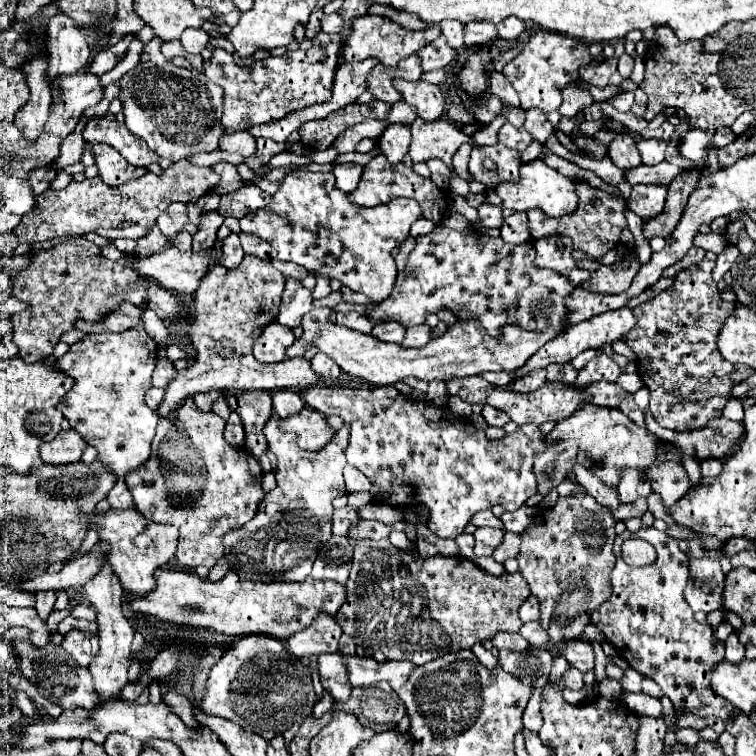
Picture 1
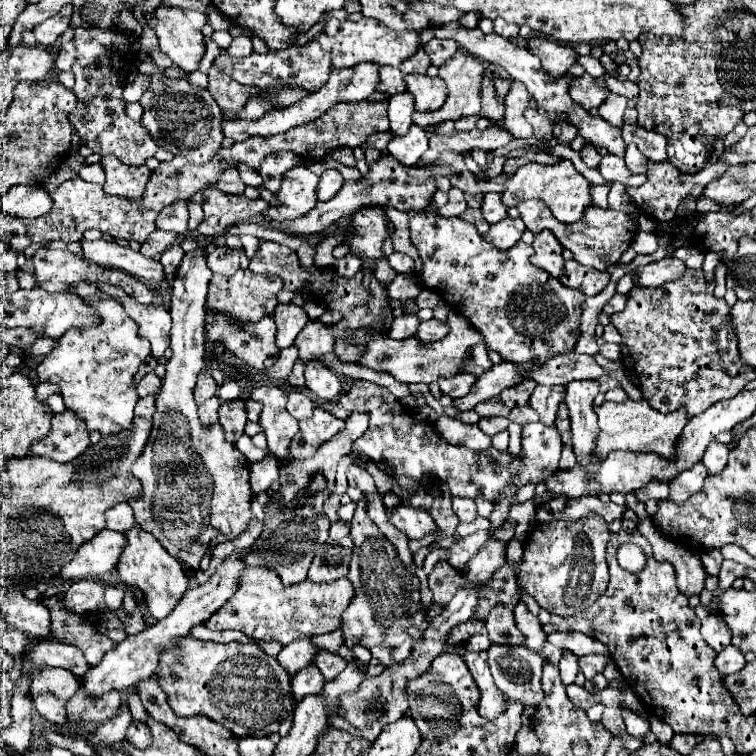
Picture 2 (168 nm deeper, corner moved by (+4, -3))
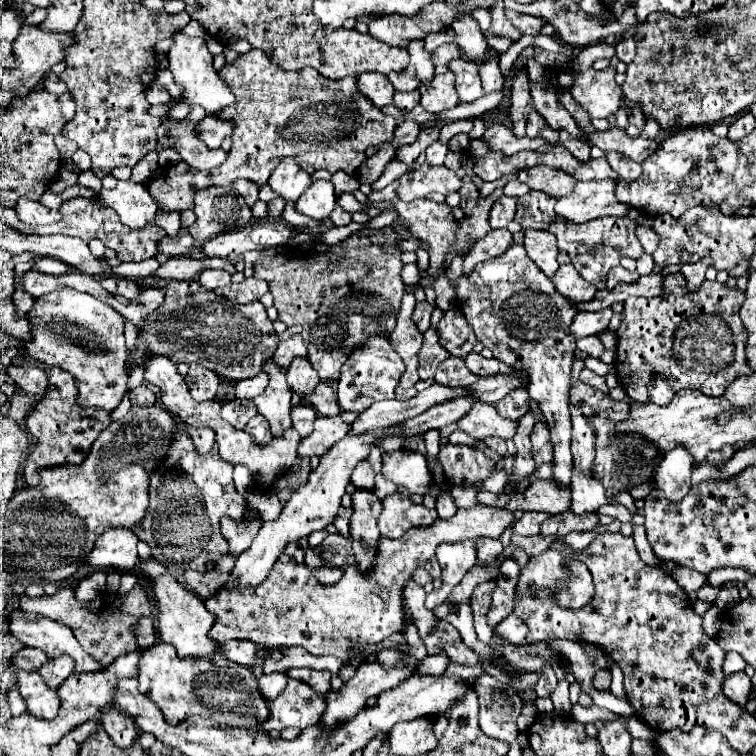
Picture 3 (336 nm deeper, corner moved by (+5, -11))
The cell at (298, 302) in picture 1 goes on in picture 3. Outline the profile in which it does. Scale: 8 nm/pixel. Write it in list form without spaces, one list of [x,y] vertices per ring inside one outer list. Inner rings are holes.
[[[295,334],[277,346],[277,350],[273,352],[273,362],[281,368],[289,368],[289,364],[295,358],[305,358],[305,356],[307,356],[307,346],[303,344],[303,340],[299,340],[299,334]]]

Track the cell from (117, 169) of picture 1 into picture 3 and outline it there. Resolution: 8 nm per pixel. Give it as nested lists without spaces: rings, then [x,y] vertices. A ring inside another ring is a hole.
[[[119,180],[113,190],[101,188],[97,198],[119,214],[121,224],[133,230],[141,230],[151,224],[157,214],[157,204],[149,196],[147,186],[135,184],[131,180]]]

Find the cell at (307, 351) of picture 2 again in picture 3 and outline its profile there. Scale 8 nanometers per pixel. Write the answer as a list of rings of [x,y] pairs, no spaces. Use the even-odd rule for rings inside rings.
[[[299,358],[295,360],[289,368],[287,368],[287,384],[291,388],[293,394],[299,394],[299,396],[307,396],[315,390],[315,386],[321,382],[317,372],[311,368],[309,360],[307,358]]]

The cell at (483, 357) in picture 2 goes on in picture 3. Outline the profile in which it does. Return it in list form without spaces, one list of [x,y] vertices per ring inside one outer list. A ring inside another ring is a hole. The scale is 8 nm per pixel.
[[[451,308],[445,312],[443,320],[439,322],[439,342],[451,354],[465,358],[471,350],[481,352],[483,344],[467,324],[463,312],[459,308]]]

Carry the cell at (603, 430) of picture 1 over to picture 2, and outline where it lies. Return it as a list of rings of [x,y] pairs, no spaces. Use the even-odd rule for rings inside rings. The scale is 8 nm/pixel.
[[[628,400],[624,404],[614,404],[614,402],[604,402],[598,408],[598,438],[596,438],[596,448],[598,454],[608,454],[614,450],[628,450],[628,452],[654,452],[658,456],[672,456],[672,448],[676,448],[676,440],[680,438],[680,432],[684,424],[688,422],[686,410],[676,410],[672,414],[658,414],[656,410],[650,408],[646,400],[634,402]]]

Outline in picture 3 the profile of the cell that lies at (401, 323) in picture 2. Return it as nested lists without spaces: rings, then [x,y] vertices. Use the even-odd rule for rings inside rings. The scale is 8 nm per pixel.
[[[417,302],[417,306],[415,306],[415,314],[413,314],[413,320],[415,320],[415,324],[417,324],[417,328],[419,328],[419,332],[425,332],[429,326],[431,326],[431,312],[433,312],[435,308],[429,304],[429,302]]]

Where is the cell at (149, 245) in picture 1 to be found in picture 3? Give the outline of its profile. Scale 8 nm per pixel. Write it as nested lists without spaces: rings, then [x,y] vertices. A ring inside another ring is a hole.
[[[181,226],[179,232],[175,236],[165,236],[159,244],[159,252],[165,256],[185,256],[191,252],[191,248],[195,246],[195,240],[191,238],[191,234]]]

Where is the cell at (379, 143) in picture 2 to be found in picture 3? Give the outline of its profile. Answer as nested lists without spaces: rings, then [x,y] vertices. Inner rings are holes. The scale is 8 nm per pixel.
[[[405,120],[405,122],[399,124],[397,130],[395,130],[395,140],[397,140],[397,144],[409,144],[409,142],[413,142],[413,140],[417,138],[419,130],[421,130],[419,122],[415,122],[415,120]]]

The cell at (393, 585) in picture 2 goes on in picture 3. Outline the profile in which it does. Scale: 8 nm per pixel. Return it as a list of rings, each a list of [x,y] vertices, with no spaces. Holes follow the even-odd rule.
[[[371,490],[353,492],[353,518],[351,518],[351,542],[357,564],[371,564],[371,552],[375,552],[375,540],[379,540],[377,520],[383,510],[381,500]]]

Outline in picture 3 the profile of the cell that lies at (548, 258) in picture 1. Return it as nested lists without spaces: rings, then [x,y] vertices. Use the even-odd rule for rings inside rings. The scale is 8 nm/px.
[[[527,230],[525,232],[525,250],[545,276],[551,278],[555,270],[559,268],[557,264],[559,250],[557,250],[553,234],[543,232],[543,230]]]

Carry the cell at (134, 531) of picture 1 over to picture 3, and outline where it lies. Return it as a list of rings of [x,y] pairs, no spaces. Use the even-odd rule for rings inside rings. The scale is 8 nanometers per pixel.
[[[155,558],[141,560],[141,570],[153,578],[153,594],[157,598],[159,608],[159,638],[177,648],[179,658],[201,658],[217,652],[217,642],[209,638],[209,630],[215,624],[215,614],[207,612],[203,600],[199,600],[193,592],[183,588],[163,564],[157,564]],[[165,574],[165,578],[161,578]]]

